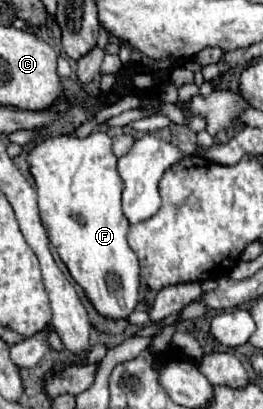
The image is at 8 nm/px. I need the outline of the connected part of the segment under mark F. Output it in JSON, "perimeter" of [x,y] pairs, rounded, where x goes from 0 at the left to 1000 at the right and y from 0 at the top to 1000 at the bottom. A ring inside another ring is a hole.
{"perimeter":[[[392,323],[338,328],[331,337],[285,333],[217,333],[141,352],[110,372],[118,425],[133,435],[148,474],[148,518],[163,557],[209,601],[217,621],[247,641],[278,685],[316,704],[338,738],[361,758],[422,782],[483,782],[490,768],[529,743],[536,704],[536,660],[513,616],[483,597],[490,543],[460,513],[460,435],[445,425],[445,386],[422,372],[422,337]]]}

